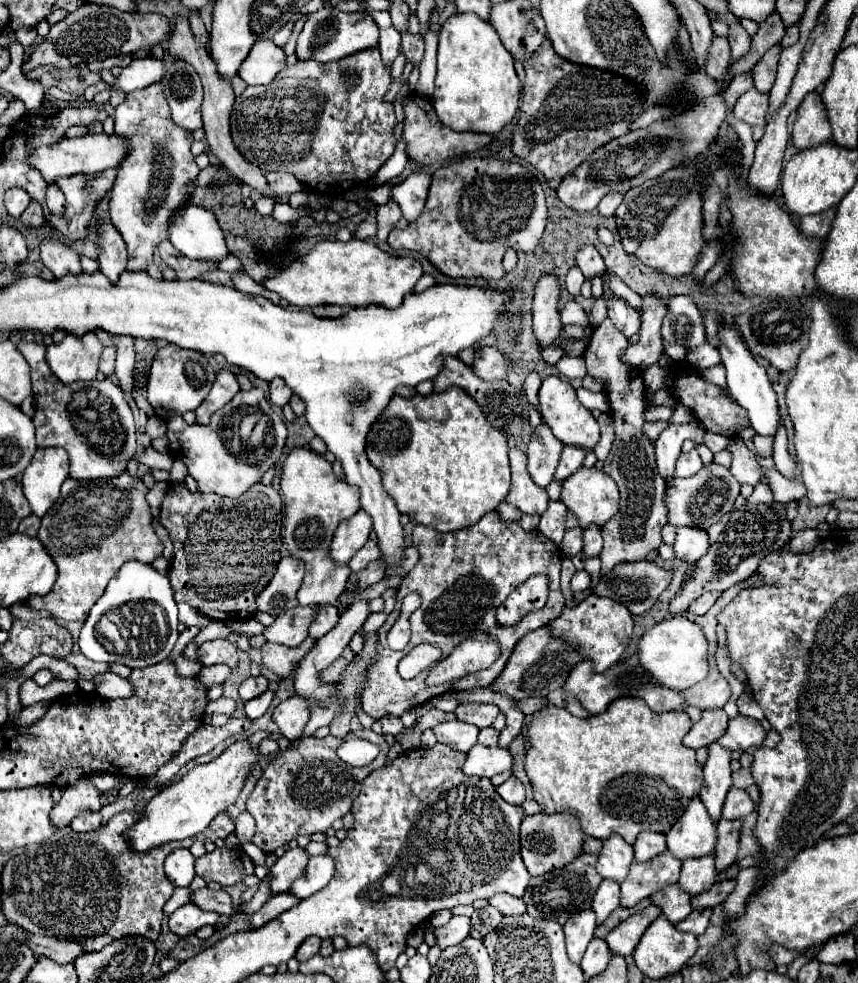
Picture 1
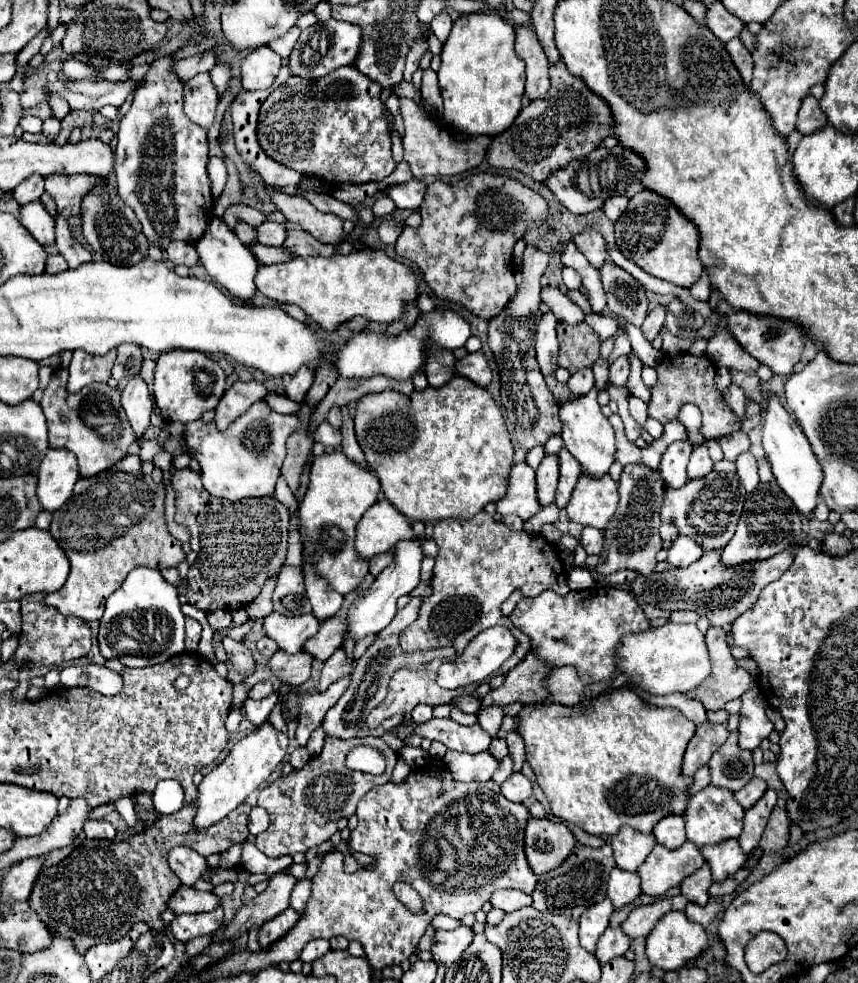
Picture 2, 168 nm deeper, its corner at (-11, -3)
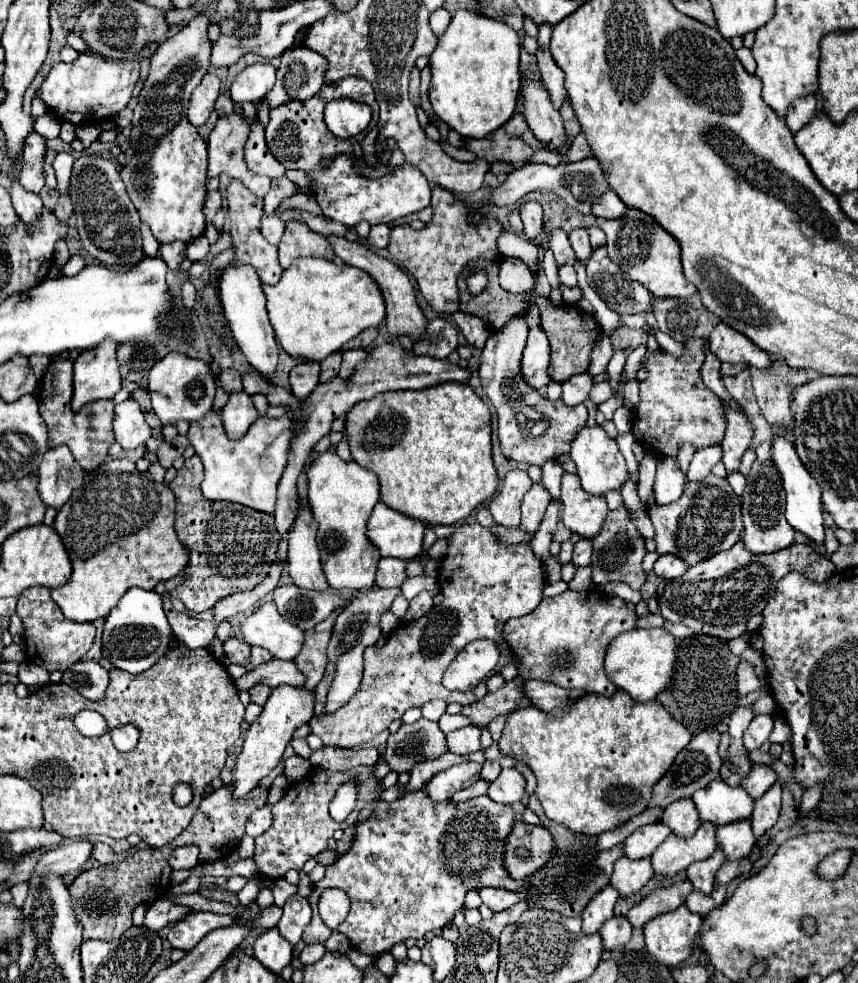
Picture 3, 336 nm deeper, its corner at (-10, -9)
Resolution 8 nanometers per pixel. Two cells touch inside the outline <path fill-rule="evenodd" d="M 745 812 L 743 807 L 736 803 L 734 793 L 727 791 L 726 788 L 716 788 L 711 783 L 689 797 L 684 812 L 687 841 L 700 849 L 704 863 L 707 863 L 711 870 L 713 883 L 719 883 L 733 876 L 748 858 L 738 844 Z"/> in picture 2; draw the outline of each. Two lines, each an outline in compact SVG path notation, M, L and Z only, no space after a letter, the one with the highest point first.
M711 783L701 791L690 795L686 812L684 812L687 841L697 849L703 847L717 847L723 841L739 839L743 828L743 807L740 807L734 798L734 793L726 788L716 788Z
M738 839L726 840L717 847L700 848L704 863L707 863L711 870L713 883L719 883L722 880L733 876L739 868L743 867L747 855L741 851Z

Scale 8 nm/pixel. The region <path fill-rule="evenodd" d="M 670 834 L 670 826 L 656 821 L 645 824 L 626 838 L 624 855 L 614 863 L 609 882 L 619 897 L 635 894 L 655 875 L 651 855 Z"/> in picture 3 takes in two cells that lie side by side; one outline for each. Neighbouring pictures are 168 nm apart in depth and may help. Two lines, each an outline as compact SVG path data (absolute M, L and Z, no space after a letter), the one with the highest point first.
M656 821L652 824L645 824L626 838L624 855L635 859L651 856L670 834L672 830L665 822Z
M622 855L614 863L609 884L623 897L638 892L654 875L651 856L635 859Z

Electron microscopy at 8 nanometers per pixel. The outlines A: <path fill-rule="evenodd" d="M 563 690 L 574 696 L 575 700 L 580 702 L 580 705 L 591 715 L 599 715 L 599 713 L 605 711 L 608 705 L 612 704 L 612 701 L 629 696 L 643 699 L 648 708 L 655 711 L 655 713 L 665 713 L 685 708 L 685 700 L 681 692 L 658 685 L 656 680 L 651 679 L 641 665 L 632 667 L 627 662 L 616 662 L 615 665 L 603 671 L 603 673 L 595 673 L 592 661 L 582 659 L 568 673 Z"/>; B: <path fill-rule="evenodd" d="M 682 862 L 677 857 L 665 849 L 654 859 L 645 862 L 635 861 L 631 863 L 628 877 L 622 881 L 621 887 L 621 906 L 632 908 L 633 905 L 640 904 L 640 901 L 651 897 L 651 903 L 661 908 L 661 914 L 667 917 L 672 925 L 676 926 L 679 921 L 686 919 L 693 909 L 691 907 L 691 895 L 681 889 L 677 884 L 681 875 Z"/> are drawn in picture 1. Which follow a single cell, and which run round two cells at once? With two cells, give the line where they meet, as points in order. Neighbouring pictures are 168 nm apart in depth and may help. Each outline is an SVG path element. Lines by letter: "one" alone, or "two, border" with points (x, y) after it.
A: one
B: two, border (676, 883), (673, 882), (656, 890), (651, 896)

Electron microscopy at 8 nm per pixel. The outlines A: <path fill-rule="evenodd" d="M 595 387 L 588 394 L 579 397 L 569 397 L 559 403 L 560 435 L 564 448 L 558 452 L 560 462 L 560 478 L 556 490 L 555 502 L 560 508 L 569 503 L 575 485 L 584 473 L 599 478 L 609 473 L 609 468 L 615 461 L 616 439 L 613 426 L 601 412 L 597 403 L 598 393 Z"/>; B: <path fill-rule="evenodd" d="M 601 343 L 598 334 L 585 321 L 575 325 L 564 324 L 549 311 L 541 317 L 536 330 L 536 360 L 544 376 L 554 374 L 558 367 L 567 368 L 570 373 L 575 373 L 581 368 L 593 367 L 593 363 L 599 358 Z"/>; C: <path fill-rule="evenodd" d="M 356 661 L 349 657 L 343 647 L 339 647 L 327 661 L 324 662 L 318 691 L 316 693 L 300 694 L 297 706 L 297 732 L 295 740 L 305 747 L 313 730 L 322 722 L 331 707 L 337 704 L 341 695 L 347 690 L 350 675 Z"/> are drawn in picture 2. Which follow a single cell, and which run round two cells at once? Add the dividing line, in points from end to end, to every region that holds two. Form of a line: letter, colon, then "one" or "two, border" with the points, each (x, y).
A: two, border (564, 448), (575, 459), (585, 471)
B: two, border (560, 322), (556, 326), (558, 366)
C: two, border (349, 676), (345, 675), (331, 683), (322, 692), (317, 692)

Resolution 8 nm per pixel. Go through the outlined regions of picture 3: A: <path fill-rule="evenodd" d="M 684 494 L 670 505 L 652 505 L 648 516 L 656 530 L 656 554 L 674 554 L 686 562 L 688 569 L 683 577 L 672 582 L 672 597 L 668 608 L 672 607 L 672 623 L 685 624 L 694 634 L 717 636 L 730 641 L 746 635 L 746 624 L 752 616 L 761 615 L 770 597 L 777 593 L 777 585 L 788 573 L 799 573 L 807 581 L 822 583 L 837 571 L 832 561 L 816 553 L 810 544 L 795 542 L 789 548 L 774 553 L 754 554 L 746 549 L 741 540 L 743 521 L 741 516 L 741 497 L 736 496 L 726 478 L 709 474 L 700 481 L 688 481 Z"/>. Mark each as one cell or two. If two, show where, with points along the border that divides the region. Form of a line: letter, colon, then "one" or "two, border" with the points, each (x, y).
A: two, border (740, 540), (738, 539), (728, 549), (718, 551), (710, 557), (688, 567)

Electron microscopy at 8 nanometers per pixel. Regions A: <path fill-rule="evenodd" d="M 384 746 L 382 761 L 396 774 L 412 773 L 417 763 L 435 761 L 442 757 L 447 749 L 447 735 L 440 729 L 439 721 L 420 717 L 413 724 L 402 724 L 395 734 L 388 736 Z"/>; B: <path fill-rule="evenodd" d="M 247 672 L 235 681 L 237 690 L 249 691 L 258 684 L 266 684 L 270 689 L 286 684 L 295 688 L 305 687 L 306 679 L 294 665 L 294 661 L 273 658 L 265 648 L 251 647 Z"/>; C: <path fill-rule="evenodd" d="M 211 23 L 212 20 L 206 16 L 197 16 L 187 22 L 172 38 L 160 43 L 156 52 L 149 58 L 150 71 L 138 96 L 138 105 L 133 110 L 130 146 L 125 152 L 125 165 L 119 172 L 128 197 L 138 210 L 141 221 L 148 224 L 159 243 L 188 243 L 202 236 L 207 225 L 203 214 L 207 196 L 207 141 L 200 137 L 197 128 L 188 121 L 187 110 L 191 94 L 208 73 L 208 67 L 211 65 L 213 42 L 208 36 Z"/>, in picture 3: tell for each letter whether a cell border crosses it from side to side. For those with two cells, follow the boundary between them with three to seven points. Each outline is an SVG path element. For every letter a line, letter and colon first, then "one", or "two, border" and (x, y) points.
A: one
B: two, border (272, 658), (260, 665), (248, 671)
C: one

